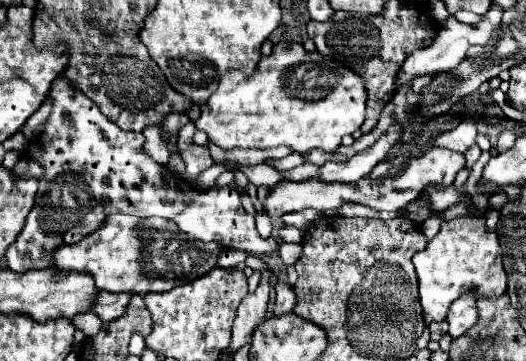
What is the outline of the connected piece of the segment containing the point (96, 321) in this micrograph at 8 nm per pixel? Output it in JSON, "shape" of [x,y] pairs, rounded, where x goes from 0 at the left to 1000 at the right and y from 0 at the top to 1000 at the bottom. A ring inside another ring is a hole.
{"shape":[[[169,867],[169,873],[146,873],[146,884],[135,884],[143,911],[154,911],[165,934],[177,934],[184,928],[192,911],[196,911],[196,889],[181,873],[181,867]]]}

